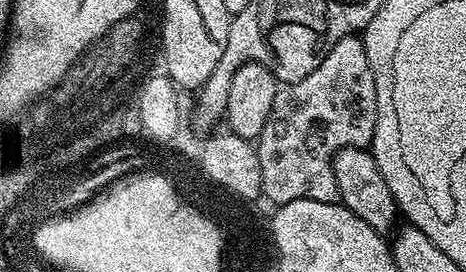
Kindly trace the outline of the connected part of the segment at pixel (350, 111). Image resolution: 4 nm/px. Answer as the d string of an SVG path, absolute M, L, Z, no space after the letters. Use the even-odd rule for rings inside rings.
M353 33L342 37L342 41L338 41L330 53L326 53L314 73L306 73L302 81L285 83L277 90L274 105L270 105L270 117L266 117L266 125L262 125L260 138L254 143L262 169L260 190L263 198L268 198L272 205L299 199L337 202L340 194L338 181L334 181L333 157L347 147L367 148L375 132L376 82L366 57L364 40L359 34Z

